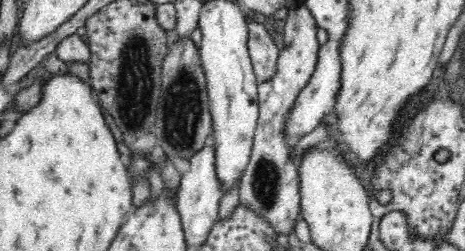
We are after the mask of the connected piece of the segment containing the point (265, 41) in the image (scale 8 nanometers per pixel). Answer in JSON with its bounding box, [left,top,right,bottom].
[248,19,280,83]

